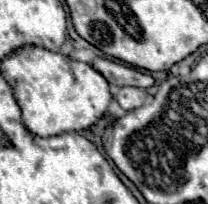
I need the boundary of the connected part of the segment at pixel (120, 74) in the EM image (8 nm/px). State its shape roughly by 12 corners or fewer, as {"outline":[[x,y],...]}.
{"outline":[[96,59],[108,83],[150,89],[156,81],[128,65]]}

